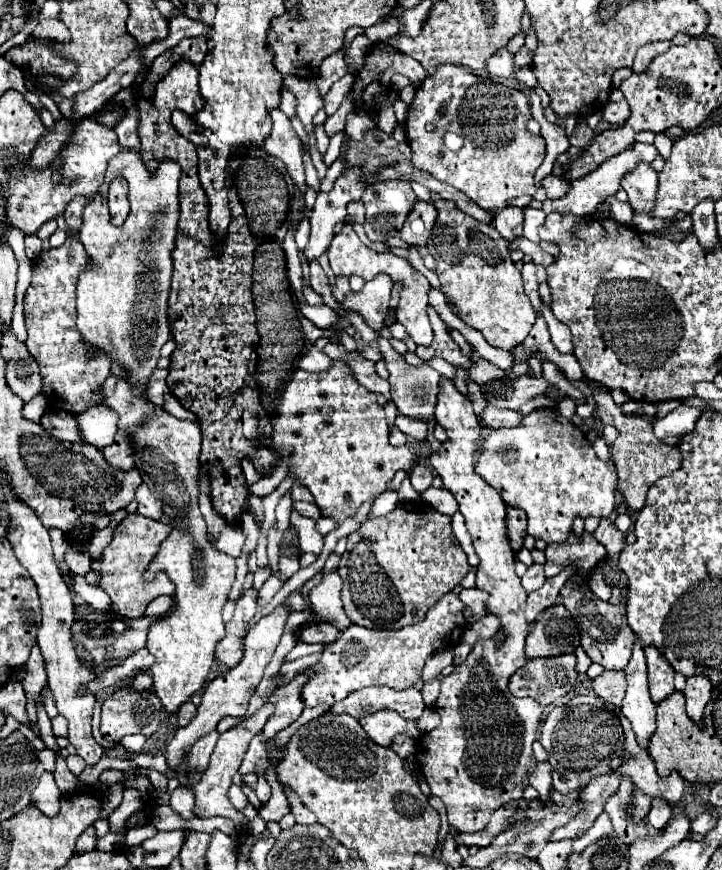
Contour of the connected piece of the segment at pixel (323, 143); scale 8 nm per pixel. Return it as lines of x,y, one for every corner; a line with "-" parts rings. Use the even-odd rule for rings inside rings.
319,125
314,130
316,142
317,142
317,148
321,154
325,154
325,152
328,149
330,138
327,136
324,126

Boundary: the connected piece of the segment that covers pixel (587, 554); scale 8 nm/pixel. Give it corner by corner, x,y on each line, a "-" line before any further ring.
569,532
565,542
547,544
545,556
547,556
547,562
545,562
547,578
559,574
569,564
575,564
575,574
573,574
575,578
579,576
587,578
593,566
605,558
605,546
597,544
591,532
583,532
581,536
577,536
575,532

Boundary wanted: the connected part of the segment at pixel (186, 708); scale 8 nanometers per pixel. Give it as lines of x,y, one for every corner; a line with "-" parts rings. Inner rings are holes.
183,704
183,706
179,708
179,712
177,712
177,718
179,718
177,722
179,722
179,726
187,726
187,724
193,720
195,712
197,712
195,704

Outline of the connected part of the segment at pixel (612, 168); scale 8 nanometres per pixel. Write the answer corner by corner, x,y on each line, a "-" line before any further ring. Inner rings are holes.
635,142
633,148
605,160
605,164
599,164
597,170
589,172
587,176
583,176
581,180
573,180
573,188
569,190
569,194
561,200
545,200
543,202
543,210
549,214
549,212
573,212
573,214
579,214
579,216
587,216
587,214
593,214
597,210
597,206
609,198
609,196
615,196
615,192
621,188
621,180
627,172
631,172
633,168
637,168
637,164
645,162
645,164
651,164
655,158
659,156
657,148
653,144
641,144
641,142

